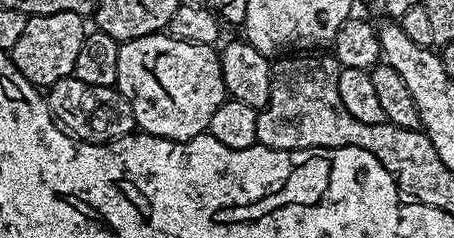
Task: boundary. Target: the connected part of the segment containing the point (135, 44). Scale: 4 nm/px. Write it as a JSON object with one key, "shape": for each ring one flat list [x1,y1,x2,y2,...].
{"shape":[[170,34,122,41,117,54,117,87,133,110,136,125,150,136,166,140,204,135,217,106,228,99,219,52,212,45,177,40]]}

